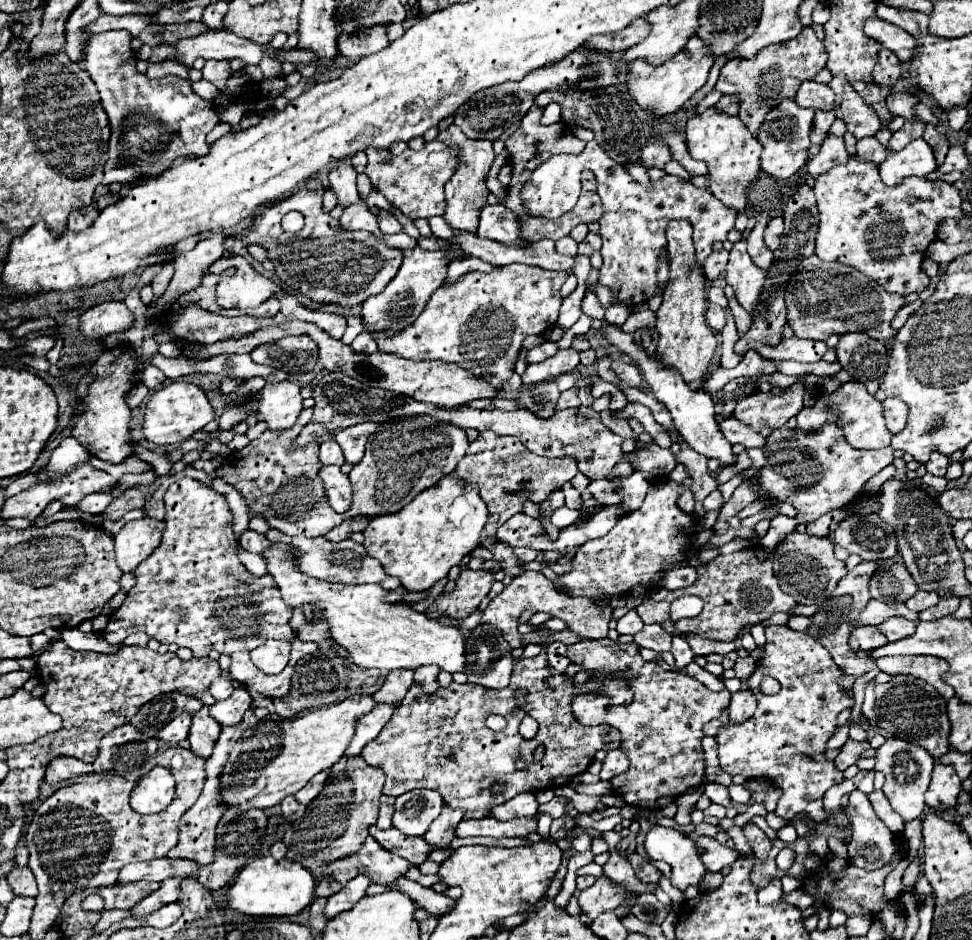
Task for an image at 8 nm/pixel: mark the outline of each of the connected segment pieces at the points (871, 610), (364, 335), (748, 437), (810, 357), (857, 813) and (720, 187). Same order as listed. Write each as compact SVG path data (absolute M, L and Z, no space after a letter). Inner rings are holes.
M870 600L868 606L864 608L864 612L858 616L856 626L876 626L880 622L884 622L890 616L904 616L906 620L918 622L918 612L912 612L906 608L906 604L886 604L886 602L878 602L878 600Z
M360 332L360 334L354 338L354 342L352 342L350 346L352 346L354 350L358 350L358 352L364 352L364 354L372 354L372 352L378 350L376 340L374 340L368 332Z
M728 418L728 420L722 420L722 434L726 436L726 440L730 444L742 444L744 448L752 448L752 446L758 446L762 448L766 444L766 438L752 432L748 426L744 426L742 422L738 422L736 418Z
M790 338L782 340L776 348L766 346L766 344L754 344L752 346L760 356L764 358L774 358L774 360L796 360L796 362L818 362L826 352L828 344L820 340L802 340L802 338Z
M860 790L850 792L848 794L848 806L844 808L844 814L848 816L848 822L850 822L850 828L852 828L852 838L850 838L850 844L848 844L850 862L860 866L860 868L866 868L866 870L876 870L876 868L882 868L884 864L888 864L892 854L896 852L896 848L894 848L894 834L876 816L868 796L864 792L860 792Z
M708 108L702 114L692 114L686 122L686 144L694 160L704 160L708 166L710 192L728 208L738 212L734 228L738 232L746 230L746 190L750 182L760 172L760 152L762 146L752 136L752 132L742 124L738 116L726 116L716 108Z

